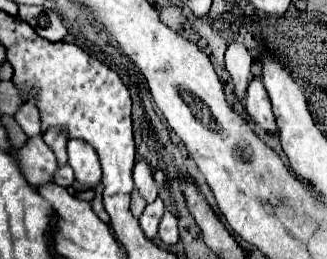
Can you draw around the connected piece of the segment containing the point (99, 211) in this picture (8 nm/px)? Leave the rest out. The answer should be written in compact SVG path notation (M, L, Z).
M100 182L95 189L95 197L92 200L92 209L103 222L109 224L110 218L107 212L105 211L103 202L102 202L103 188L104 186L102 182Z

